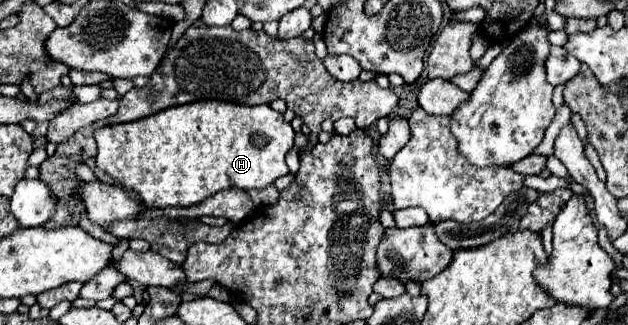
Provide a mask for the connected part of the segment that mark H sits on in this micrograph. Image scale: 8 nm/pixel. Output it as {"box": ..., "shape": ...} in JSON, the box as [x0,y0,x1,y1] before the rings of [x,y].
{"box":[95,102,293,208],"shape":[[[193,102],[193,104],[183,104],[183,106],[173,106],[167,108],[159,114],[151,114],[147,118],[141,118],[137,122],[127,122],[127,124],[117,124],[117,126],[105,126],[101,130],[95,132],[95,140],[97,140],[97,168],[101,168],[105,174],[109,174],[115,182],[119,182],[123,188],[129,188],[133,192],[139,194],[141,202],[145,208],[167,208],[167,206],[195,206],[201,204],[203,200],[211,198],[213,194],[227,190],[227,188],[241,188],[241,190],[263,190],[269,184],[273,184],[277,178],[289,174],[289,168],[285,164],[285,156],[287,152],[293,148],[293,128],[289,122],[283,120],[283,114],[271,110],[269,106],[237,106],[237,104],[229,104],[229,102]]]}

